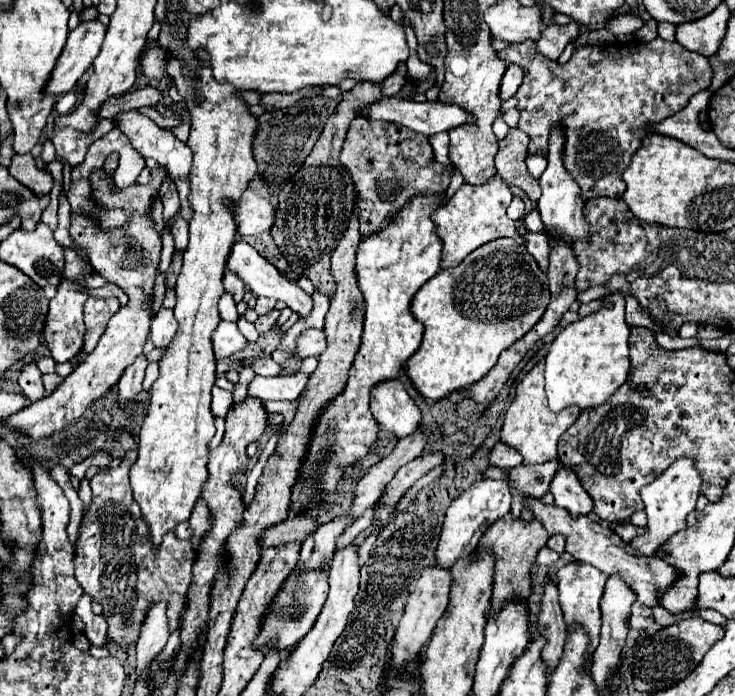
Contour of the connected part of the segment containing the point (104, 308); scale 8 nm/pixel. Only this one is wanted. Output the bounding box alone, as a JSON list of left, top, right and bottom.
[78,298,120,362]

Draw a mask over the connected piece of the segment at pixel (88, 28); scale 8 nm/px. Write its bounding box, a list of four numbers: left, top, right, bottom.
[46,20,106,96]

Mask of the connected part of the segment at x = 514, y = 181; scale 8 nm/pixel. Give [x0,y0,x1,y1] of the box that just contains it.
[496,128,540,200]

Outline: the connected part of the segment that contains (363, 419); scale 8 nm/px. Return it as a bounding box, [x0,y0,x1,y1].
[292,192,446,510]

